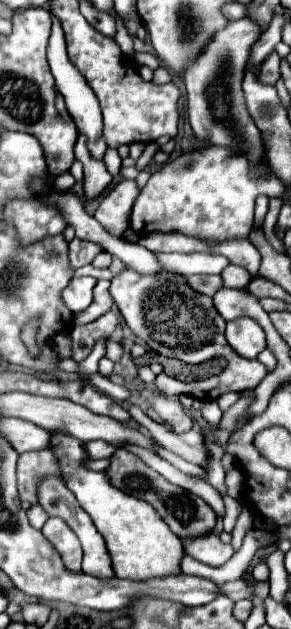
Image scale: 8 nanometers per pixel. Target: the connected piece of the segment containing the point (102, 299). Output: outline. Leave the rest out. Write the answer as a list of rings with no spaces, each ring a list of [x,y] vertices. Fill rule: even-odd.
[[[99,280],[97,286],[95,286],[95,298],[93,298],[93,304],[89,308],[85,308],[83,312],[75,314],[75,324],[87,324],[87,322],[93,322],[95,318],[103,316],[105,312],[111,310],[113,306],[113,298],[109,294],[109,280]]]

